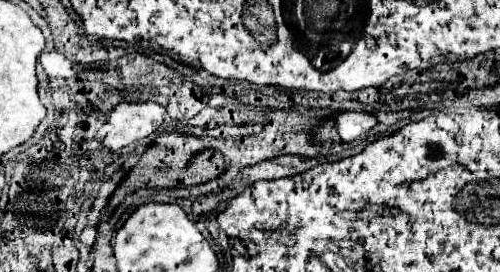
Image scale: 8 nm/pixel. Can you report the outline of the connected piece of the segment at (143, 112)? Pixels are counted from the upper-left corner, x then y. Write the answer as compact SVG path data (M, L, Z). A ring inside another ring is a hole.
M122 102L108 114L110 130L102 138L102 150L120 150L136 140L154 134L164 122L166 108L156 102Z

